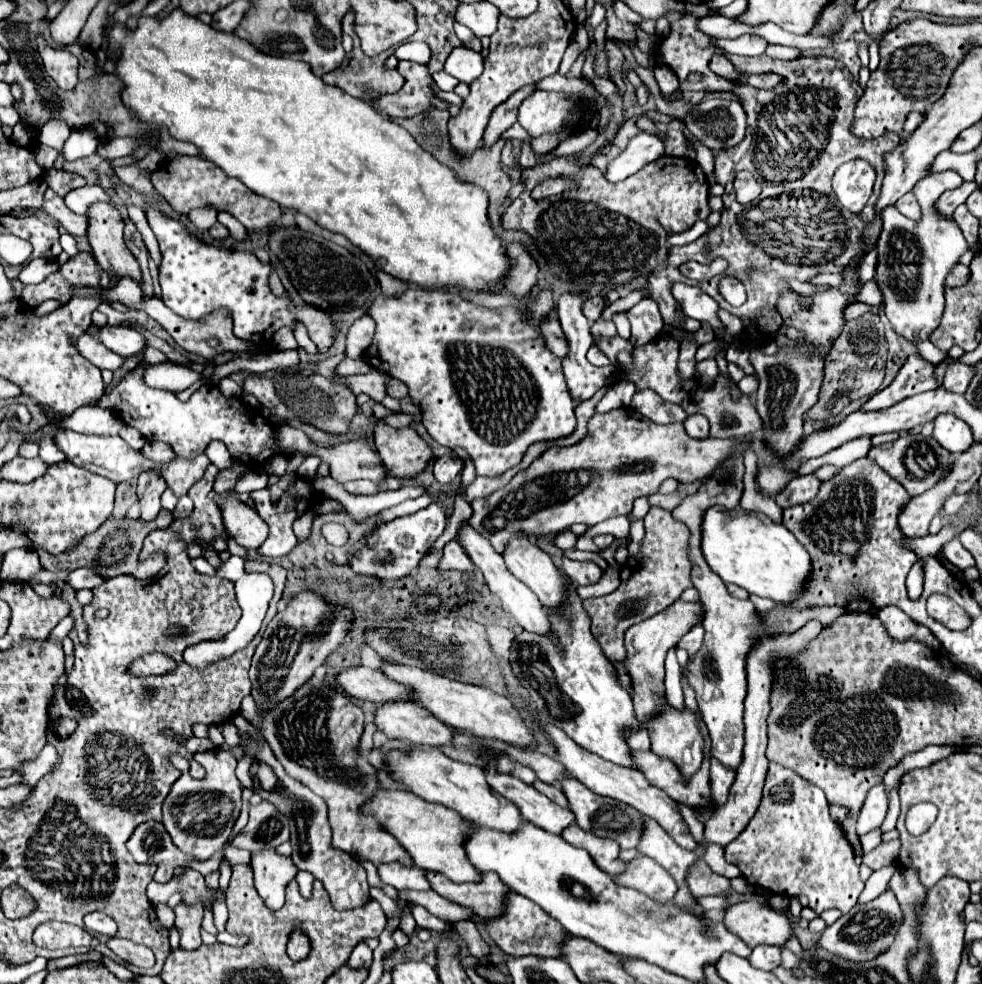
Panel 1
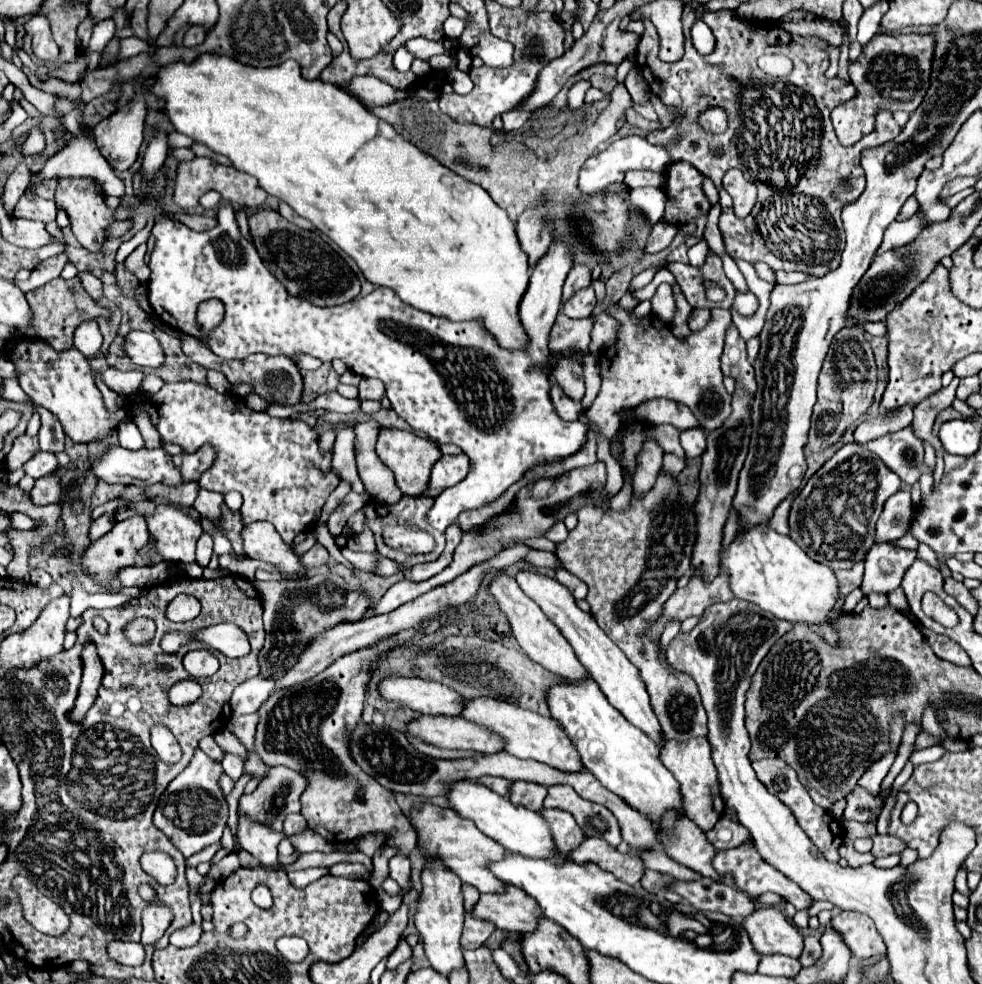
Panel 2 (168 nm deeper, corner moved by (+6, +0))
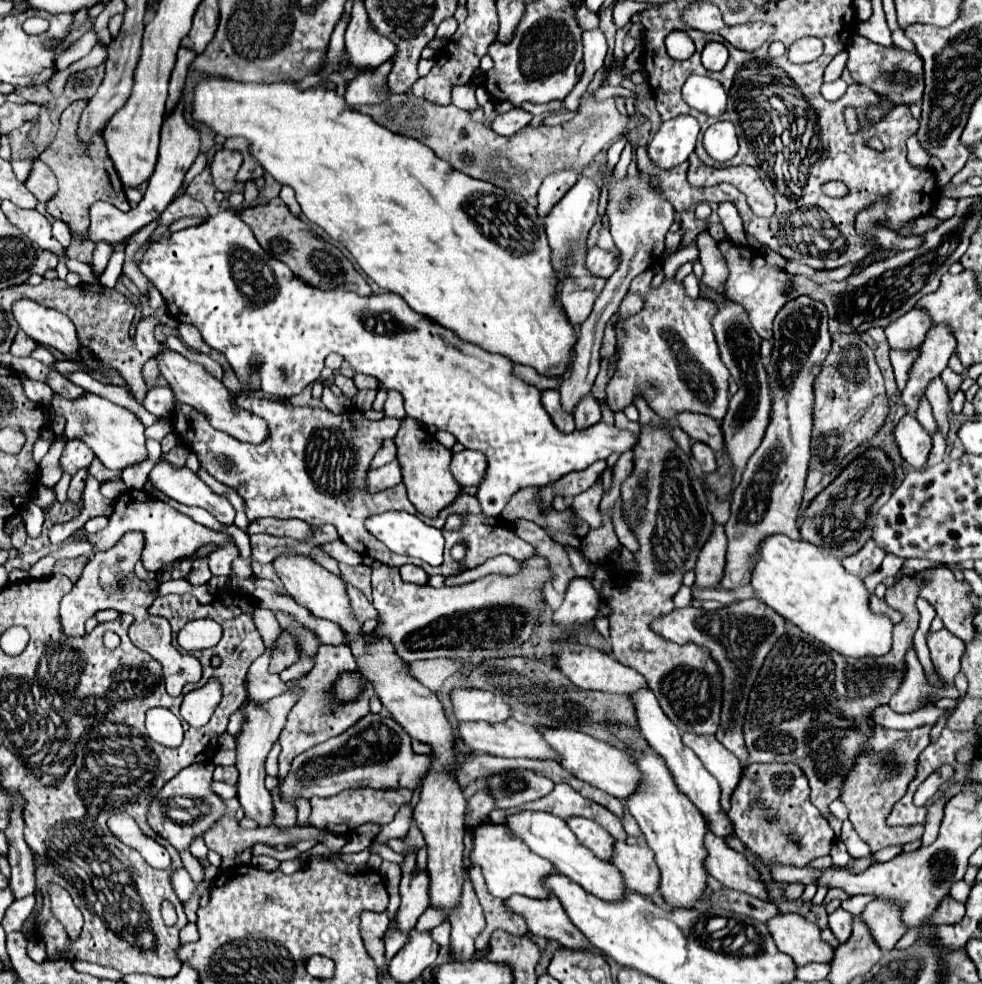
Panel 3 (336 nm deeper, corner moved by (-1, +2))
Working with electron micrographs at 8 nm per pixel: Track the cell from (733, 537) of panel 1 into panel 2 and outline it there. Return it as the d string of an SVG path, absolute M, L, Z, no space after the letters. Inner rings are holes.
M767 526L747 528L747 530L739 532L733 538L733 542L719 552L719 568L729 574L729 588L737 598L757 604L761 610L771 612L779 620L787 620L793 624L799 624L799 622L809 624L811 628L821 632L829 644L837 644L837 636L829 626L831 618L827 616L829 610L833 608L835 600L839 598L835 574L827 566L811 560L789 536L781 536L773 528L767 528Z

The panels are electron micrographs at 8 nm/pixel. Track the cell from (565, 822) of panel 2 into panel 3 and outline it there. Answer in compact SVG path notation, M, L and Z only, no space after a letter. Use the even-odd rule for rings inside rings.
M570 818L566 820L566 824L570 826L570 830L574 830L574 834L578 836L578 840L588 846L598 858L602 860L610 860L614 854L614 844L616 840L594 820L588 818Z

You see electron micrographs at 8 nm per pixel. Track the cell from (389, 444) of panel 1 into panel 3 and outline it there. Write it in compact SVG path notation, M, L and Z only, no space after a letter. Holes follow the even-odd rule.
M404 418L402 426L398 430L396 436L396 446L398 446L398 460L402 466L402 476L404 476L404 484L408 490L408 498L414 504L414 508L428 516L428 518L436 518L440 510L444 510L446 506L450 506L462 486L454 480L452 472L450 472L450 460L452 460L452 452L448 448L444 448L432 434L428 434L416 420L412 418ZM426 434L426 440L424 440Z

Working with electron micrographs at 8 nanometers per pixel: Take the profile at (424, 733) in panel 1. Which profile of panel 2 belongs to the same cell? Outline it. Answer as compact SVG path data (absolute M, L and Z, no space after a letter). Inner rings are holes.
M417 714L407 722L407 732L427 744L437 748L457 748L457 750L477 750L485 754L495 754L503 750L503 740L499 736L461 720L461 716L427 716Z

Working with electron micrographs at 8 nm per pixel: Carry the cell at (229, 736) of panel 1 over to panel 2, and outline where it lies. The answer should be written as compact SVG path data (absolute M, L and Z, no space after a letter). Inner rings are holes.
M225 753L224 759L221 763L224 773L231 776L233 780L239 780L239 778L241 778L241 774L244 773L243 760L239 760L239 756L235 756L235 754Z

